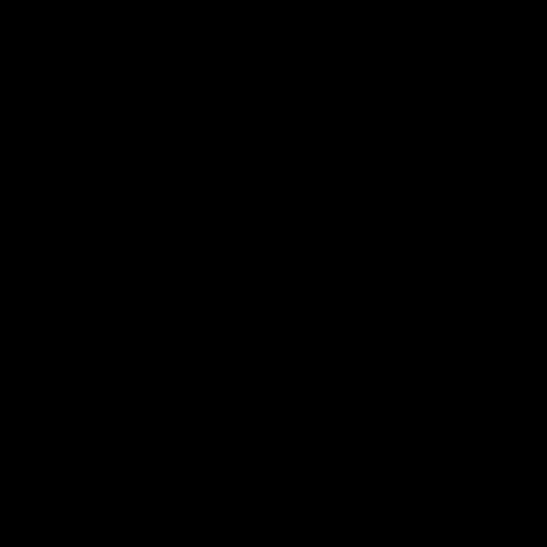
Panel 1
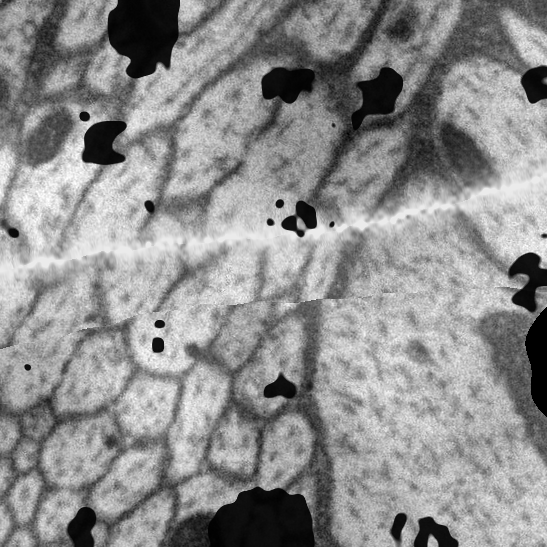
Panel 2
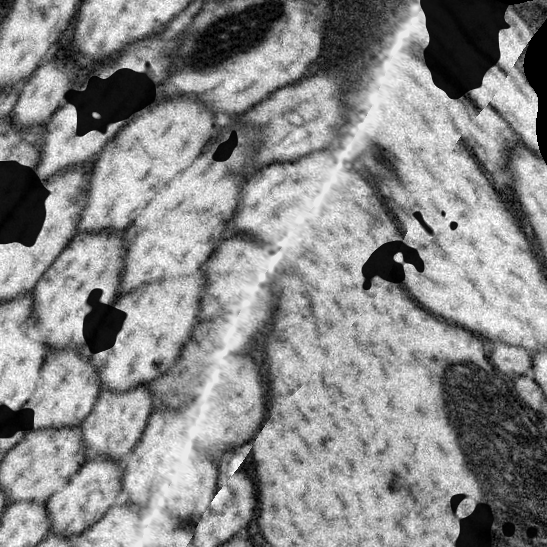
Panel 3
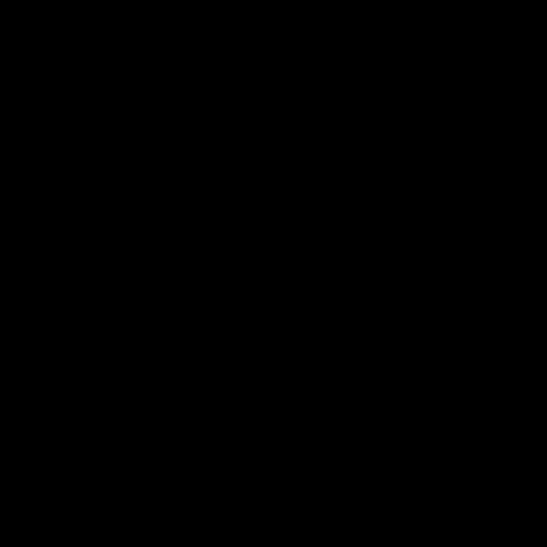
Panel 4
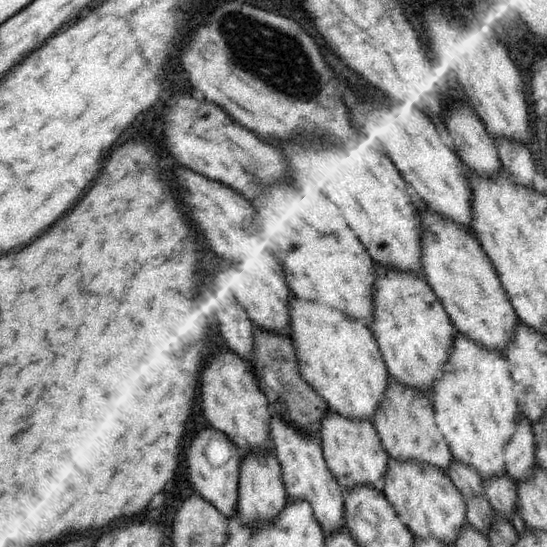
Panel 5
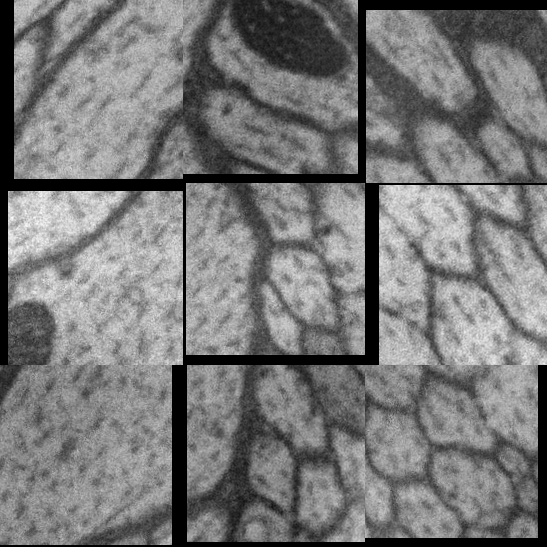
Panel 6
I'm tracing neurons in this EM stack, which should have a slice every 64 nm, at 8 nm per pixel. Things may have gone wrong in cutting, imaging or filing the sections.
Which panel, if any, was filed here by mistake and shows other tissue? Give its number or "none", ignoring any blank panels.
none

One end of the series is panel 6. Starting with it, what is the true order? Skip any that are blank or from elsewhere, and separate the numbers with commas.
6, 5, 3, 2

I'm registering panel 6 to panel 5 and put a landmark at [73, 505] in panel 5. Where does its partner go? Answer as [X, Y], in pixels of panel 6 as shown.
[112, 514]

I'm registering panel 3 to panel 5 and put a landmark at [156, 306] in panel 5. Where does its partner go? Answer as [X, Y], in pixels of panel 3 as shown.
[302, 319]

